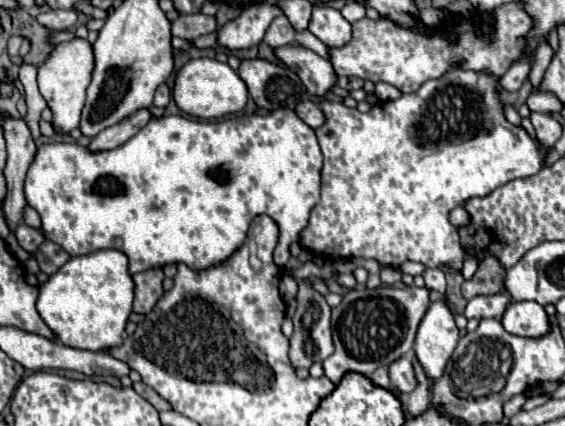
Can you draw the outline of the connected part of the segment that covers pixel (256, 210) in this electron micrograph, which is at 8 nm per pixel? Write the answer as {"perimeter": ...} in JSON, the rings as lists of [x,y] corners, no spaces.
{"perimeter":[[[290,108],[270,112],[268,116],[256,116],[256,114],[254,116],[236,116],[234,120],[228,118],[228,120],[220,120],[220,122],[200,122],[200,120],[188,120],[184,116],[162,116],[162,118],[152,118],[126,144],[122,144],[114,150],[106,150],[102,154],[90,154],[90,150],[86,150],[80,144],[56,142],[56,144],[40,146],[36,156],[34,156],[34,162],[32,162],[30,170],[26,174],[24,196],[26,196],[26,202],[32,208],[36,208],[40,218],[42,218],[44,236],[48,240],[60,244],[70,256],[82,256],[82,254],[90,254],[90,252],[96,252],[96,250],[112,248],[112,238],[120,236],[122,238],[120,252],[124,252],[126,258],[128,258],[130,276],[134,276],[138,272],[144,272],[144,270],[150,270],[150,268],[162,268],[166,264],[186,264],[190,270],[196,270],[196,272],[218,266],[218,264],[226,262],[244,244],[248,224],[258,214],[268,214],[280,228],[280,240],[278,240],[278,246],[274,248],[274,264],[278,268],[284,268],[288,264],[288,258],[290,258],[288,246],[298,240],[298,230],[302,230],[302,226],[306,226],[306,222],[310,218],[310,210],[318,202],[320,168],[322,168],[322,154],[320,154],[316,134]]]}

